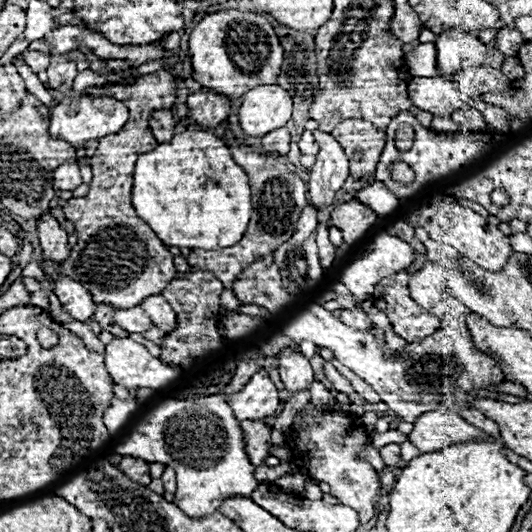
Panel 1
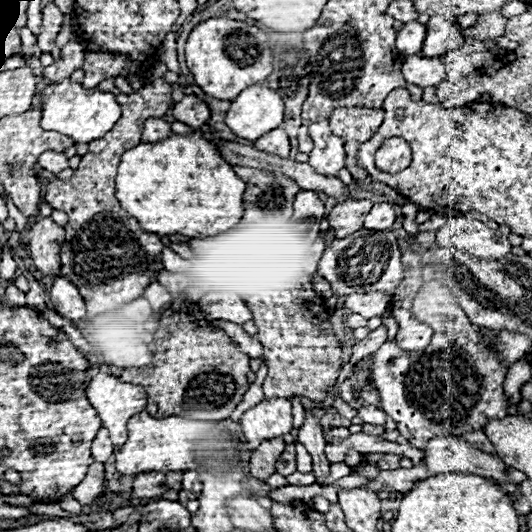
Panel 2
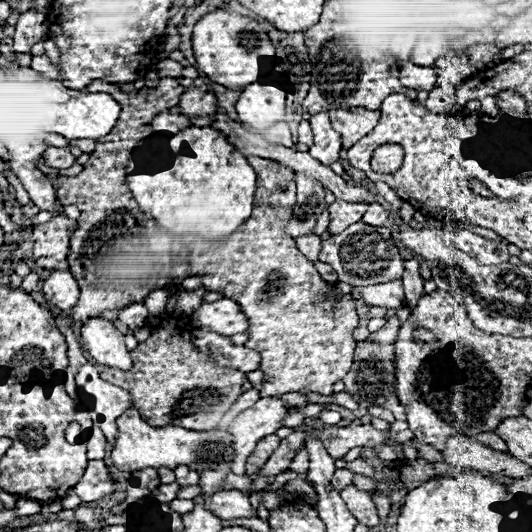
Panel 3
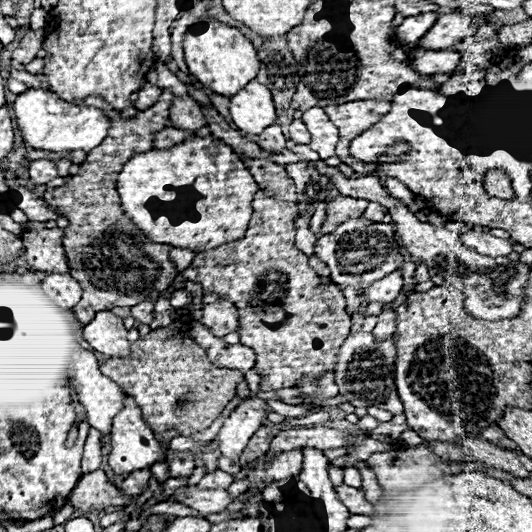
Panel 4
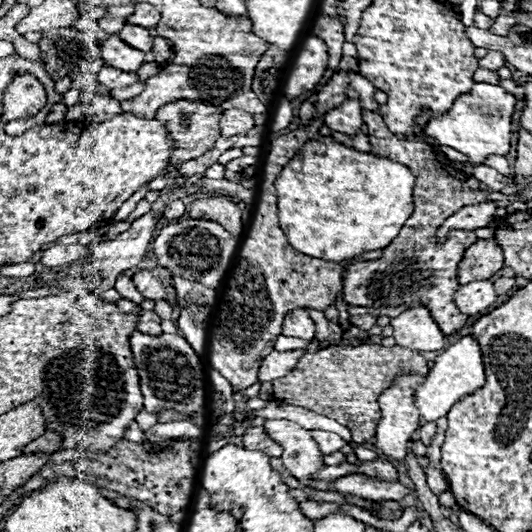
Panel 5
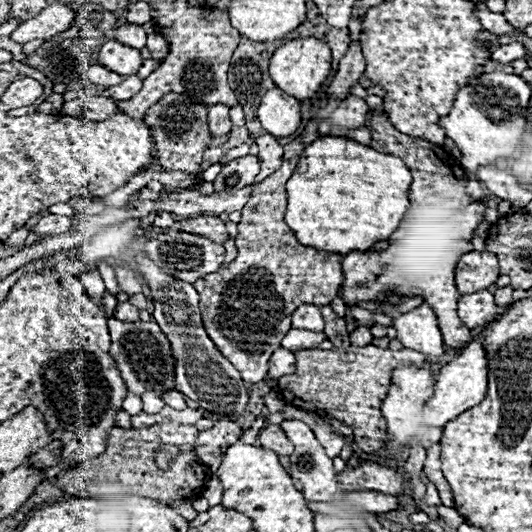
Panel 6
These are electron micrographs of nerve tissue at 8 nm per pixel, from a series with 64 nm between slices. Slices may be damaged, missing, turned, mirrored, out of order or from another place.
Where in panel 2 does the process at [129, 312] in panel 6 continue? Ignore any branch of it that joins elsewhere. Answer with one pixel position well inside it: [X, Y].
[373, 341]

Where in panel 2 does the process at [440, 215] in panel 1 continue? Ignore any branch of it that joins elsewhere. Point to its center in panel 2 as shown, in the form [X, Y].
[473, 238]

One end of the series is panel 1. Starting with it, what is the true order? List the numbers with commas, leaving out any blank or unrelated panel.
1, 2, 3, 4, 5, 6

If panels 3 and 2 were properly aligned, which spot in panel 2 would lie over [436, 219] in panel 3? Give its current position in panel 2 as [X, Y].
[438, 213]

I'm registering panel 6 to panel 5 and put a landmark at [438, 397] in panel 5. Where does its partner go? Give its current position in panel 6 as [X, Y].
[439, 405]

